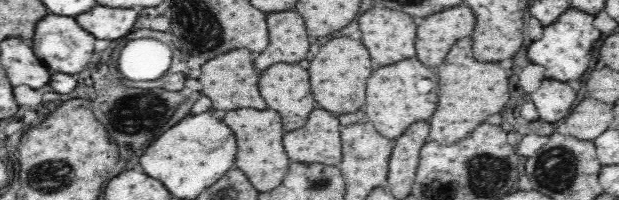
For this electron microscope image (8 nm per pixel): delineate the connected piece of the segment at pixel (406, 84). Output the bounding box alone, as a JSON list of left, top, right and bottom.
[365,58,439,138]

